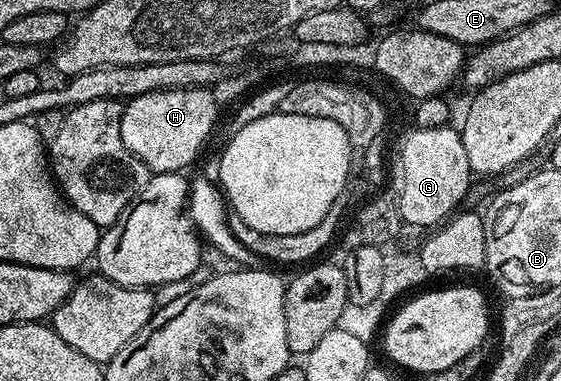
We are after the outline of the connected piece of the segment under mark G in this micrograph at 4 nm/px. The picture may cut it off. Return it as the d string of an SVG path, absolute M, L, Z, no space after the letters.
M444 124L411 128L399 146L397 158L405 171L401 216L408 227L438 227L462 207L459 205L471 190L473 175L469 168L469 156L465 156L462 133L456 127L454 130L451 124Z

